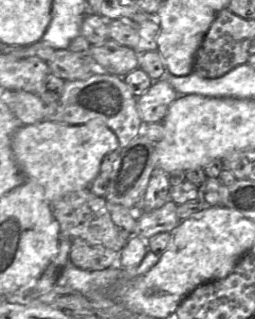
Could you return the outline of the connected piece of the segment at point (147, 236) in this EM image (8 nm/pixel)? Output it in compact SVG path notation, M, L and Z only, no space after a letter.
M169 200L158 209L137 213L132 235L148 241L159 233L173 233L181 222L177 217L177 206L175 202Z

